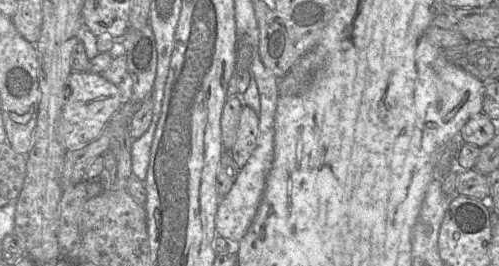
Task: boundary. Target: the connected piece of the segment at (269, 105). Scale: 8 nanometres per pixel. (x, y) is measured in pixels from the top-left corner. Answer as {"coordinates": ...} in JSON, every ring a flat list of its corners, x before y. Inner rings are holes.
{"coordinates":[[259,45,257,50,253,51,253,64,251,64,249,71,256,80,260,95,260,113,258,114,259,133,257,143,247,163,239,170,237,178,230,191,225,196,221,197,215,219,217,235,238,242,240,242,248,231,256,214,265,188,266,177,273,162,274,122,279,97,279,78,264,66,259,55]]}

